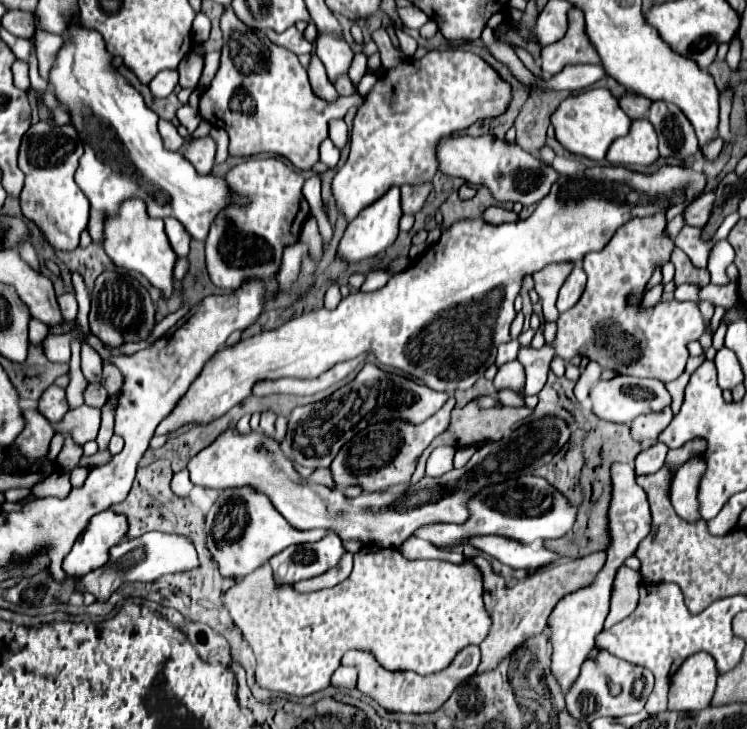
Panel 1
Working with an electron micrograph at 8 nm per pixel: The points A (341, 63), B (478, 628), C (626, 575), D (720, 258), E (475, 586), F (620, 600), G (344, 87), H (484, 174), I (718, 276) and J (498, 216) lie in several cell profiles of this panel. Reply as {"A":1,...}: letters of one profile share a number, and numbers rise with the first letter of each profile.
{"A":1,"B":2,"C":3,"D":4,"E":2,"F":3,"G":5,"H":6,"I":4,"J":7}

